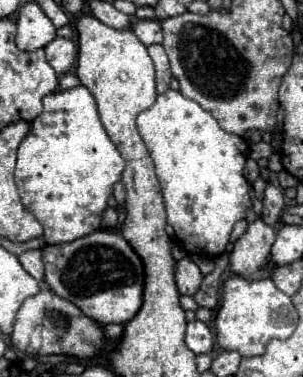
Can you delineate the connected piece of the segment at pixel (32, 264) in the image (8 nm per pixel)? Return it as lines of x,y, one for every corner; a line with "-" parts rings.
29,249
23,251
21,255
17,255
19,263
23,265
23,269
37,281
45,281
45,269
43,269
43,257
39,249

